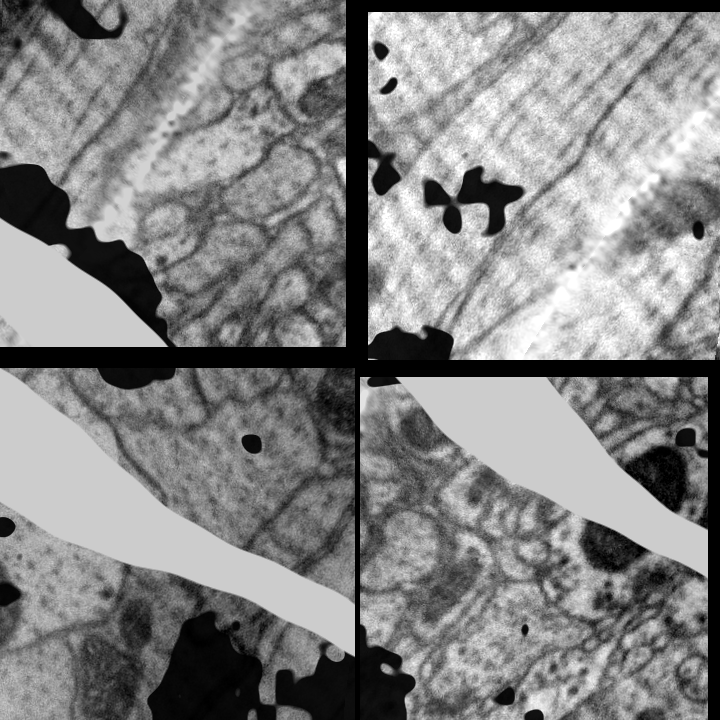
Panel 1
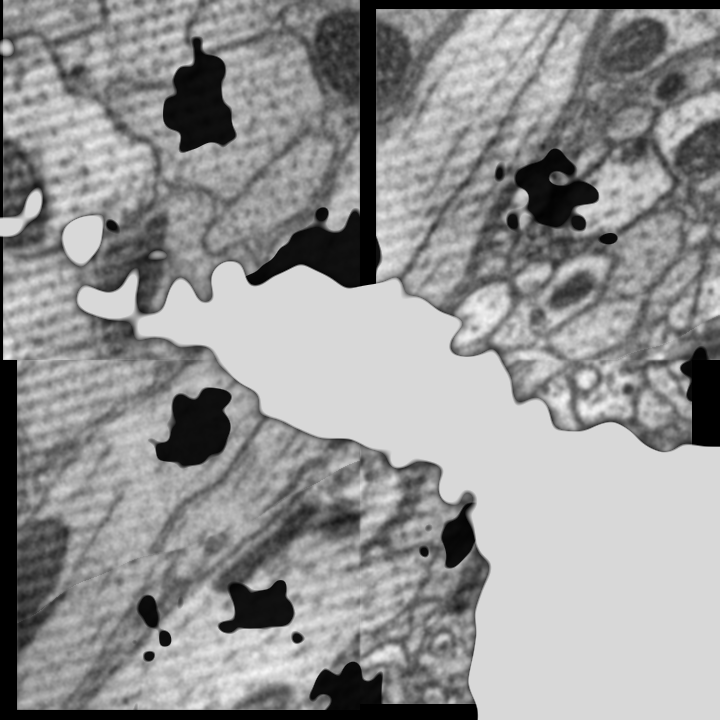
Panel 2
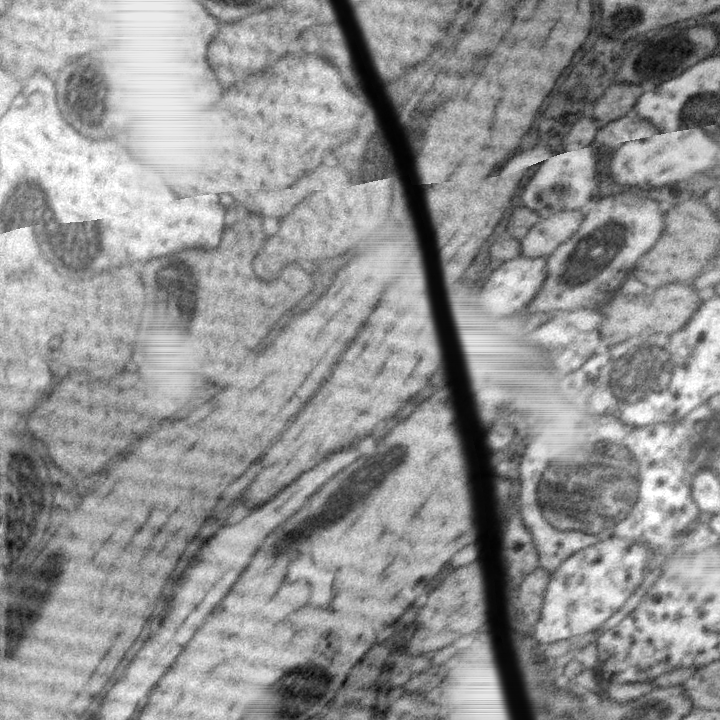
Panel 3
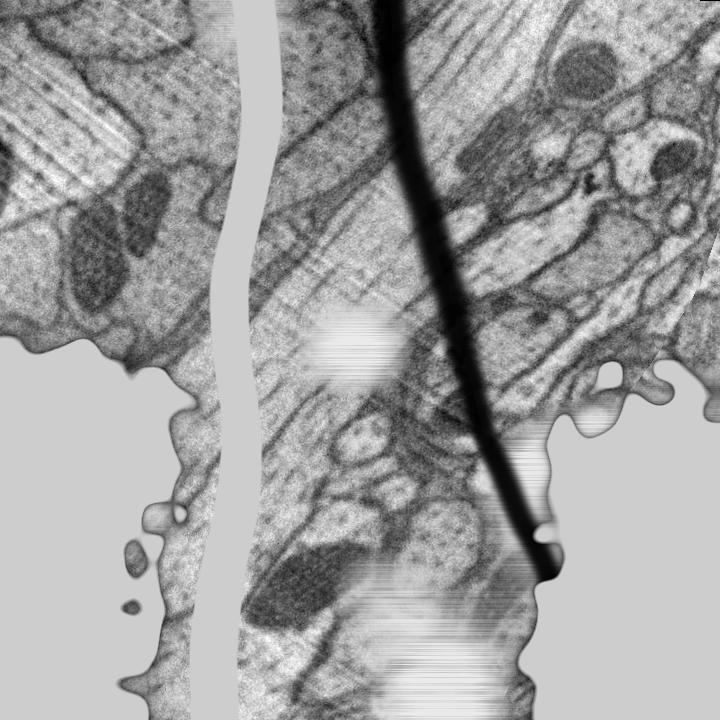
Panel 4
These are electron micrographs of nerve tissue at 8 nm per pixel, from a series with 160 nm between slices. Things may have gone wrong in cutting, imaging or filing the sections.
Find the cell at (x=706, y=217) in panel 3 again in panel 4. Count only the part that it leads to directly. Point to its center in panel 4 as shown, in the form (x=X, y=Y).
(x=618, y=242)

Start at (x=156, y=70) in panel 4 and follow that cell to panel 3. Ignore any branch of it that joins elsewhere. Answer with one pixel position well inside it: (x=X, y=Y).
(x=231, y=160)

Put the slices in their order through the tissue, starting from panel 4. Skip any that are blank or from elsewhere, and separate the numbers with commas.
4, 1, 2, 3

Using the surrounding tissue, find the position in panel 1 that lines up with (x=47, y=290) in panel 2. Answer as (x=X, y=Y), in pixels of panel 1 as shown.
(x=28, y=701)

